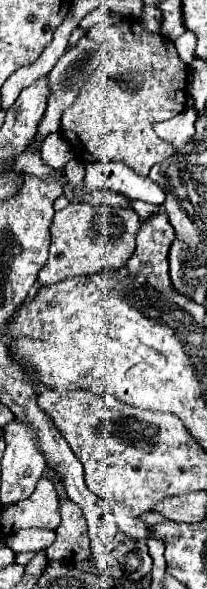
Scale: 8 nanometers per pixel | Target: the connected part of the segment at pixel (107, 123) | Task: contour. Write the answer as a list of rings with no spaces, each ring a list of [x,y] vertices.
[[[123,19],[121,23],[109,27],[101,37],[101,49],[109,57],[109,67],[99,67],[93,75],[87,77],[75,103],[61,117],[61,135],[71,143],[73,155],[81,163],[93,161],[119,161],[135,169],[139,175],[149,175],[155,163],[169,159],[175,153],[175,147],[159,139],[153,131],[153,123],[167,121],[179,115],[185,109],[185,93],[189,81],[187,65],[177,57],[173,41],[163,35],[147,31],[137,19]]]

